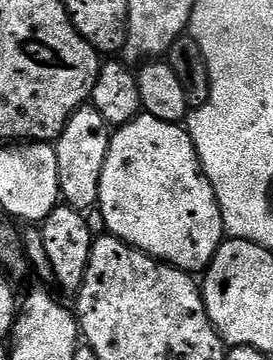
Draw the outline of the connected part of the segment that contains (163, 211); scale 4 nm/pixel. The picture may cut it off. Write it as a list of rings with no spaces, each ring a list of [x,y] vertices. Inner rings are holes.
[[[147,113],[121,126],[111,136],[108,159],[104,159],[104,171],[100,175],[97,208],[102,209],[102,221],[109,236],[119,237],[133,249],[191,275],[207,269],[227,236],[216,191],[212,191],[212,183],[208,183],[204,175],[189,132],[182,125],[164,123],[164,119],[156,119]]]

